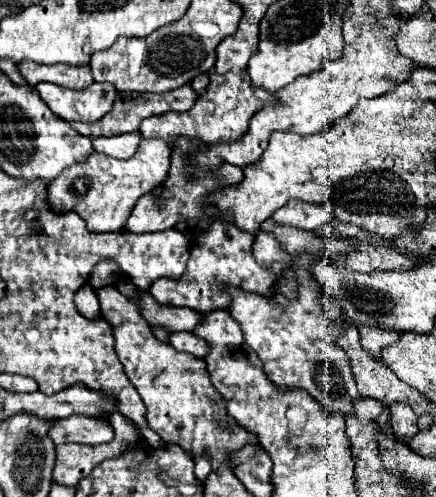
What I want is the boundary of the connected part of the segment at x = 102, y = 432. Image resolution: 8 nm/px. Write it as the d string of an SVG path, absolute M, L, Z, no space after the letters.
M70 415L68 419L58 419L50 429L52 441L62 443L82 443L100 445L114 439L114 429L108 419L92 419L82 415Z

